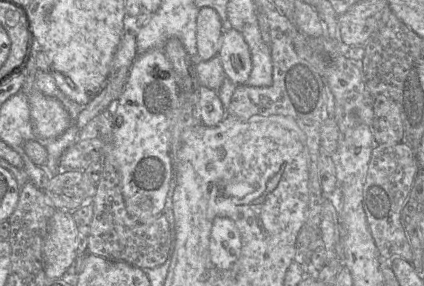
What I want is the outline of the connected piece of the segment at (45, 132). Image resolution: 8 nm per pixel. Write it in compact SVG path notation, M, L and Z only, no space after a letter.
M26 59L20 71L27 78L21 91L27 96L34 132L39 141L60 137L72 124L71 118L63 105L55 98L38 91L33 80L28 81L29 74Z

